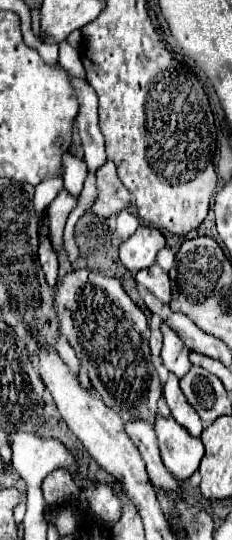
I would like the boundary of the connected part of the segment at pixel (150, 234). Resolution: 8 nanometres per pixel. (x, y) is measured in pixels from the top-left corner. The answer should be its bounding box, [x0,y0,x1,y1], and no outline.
[119,226,165,272]

